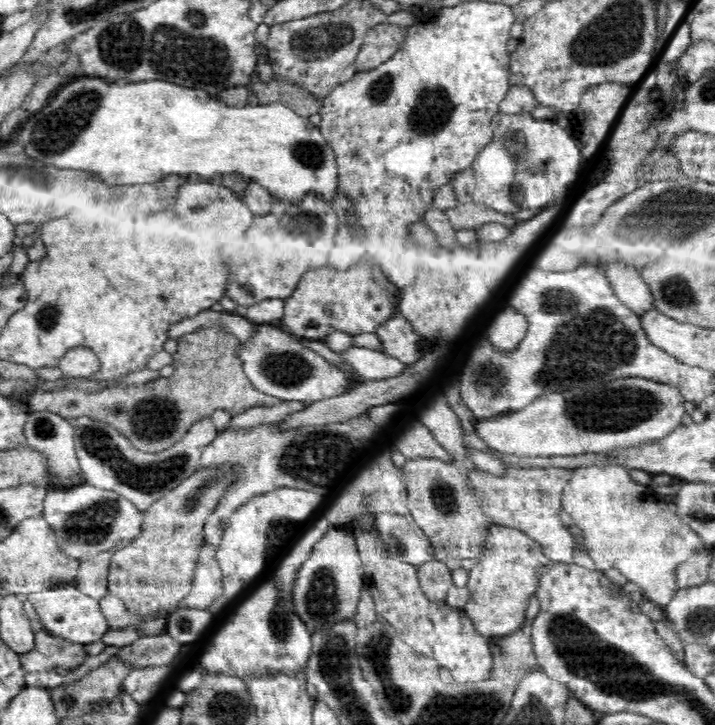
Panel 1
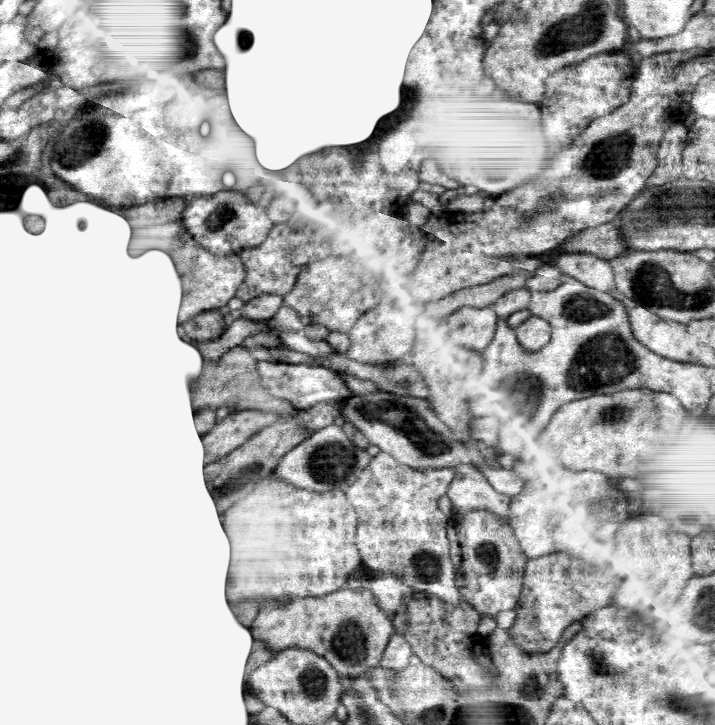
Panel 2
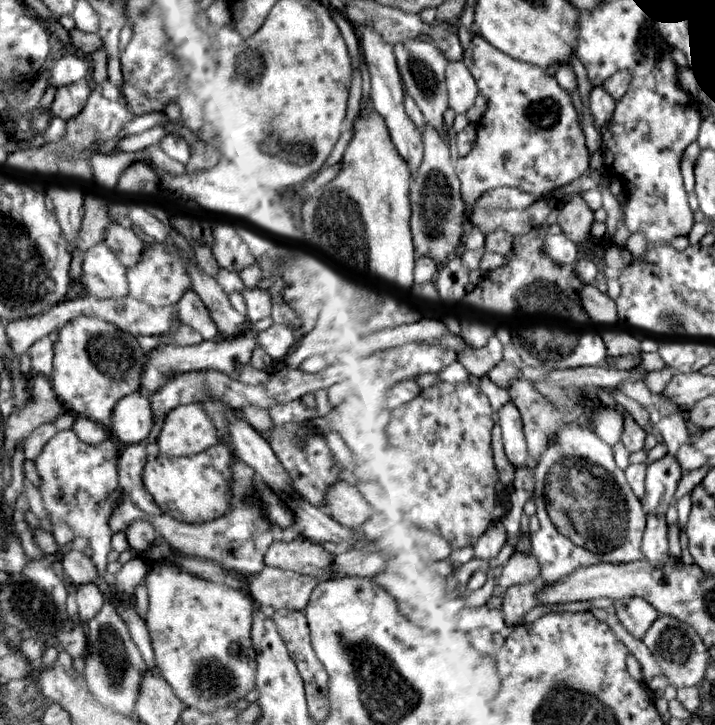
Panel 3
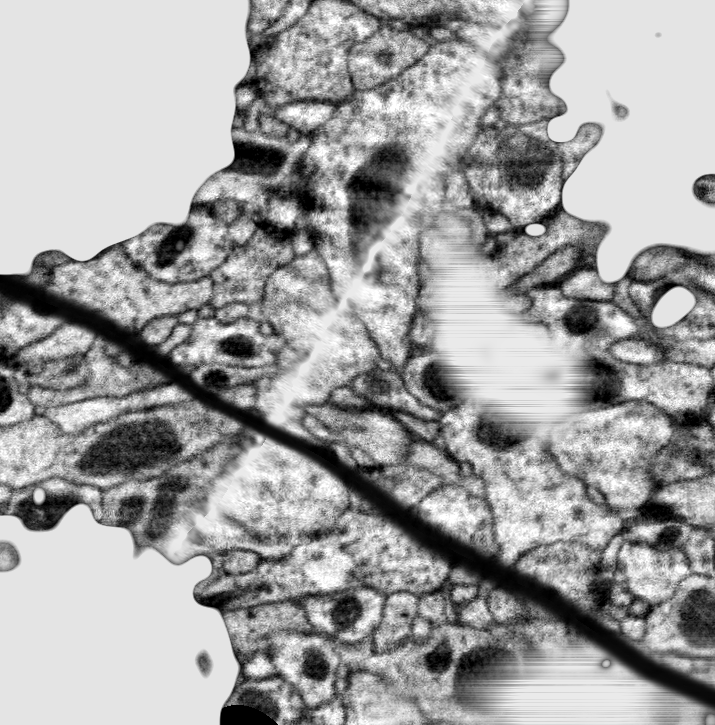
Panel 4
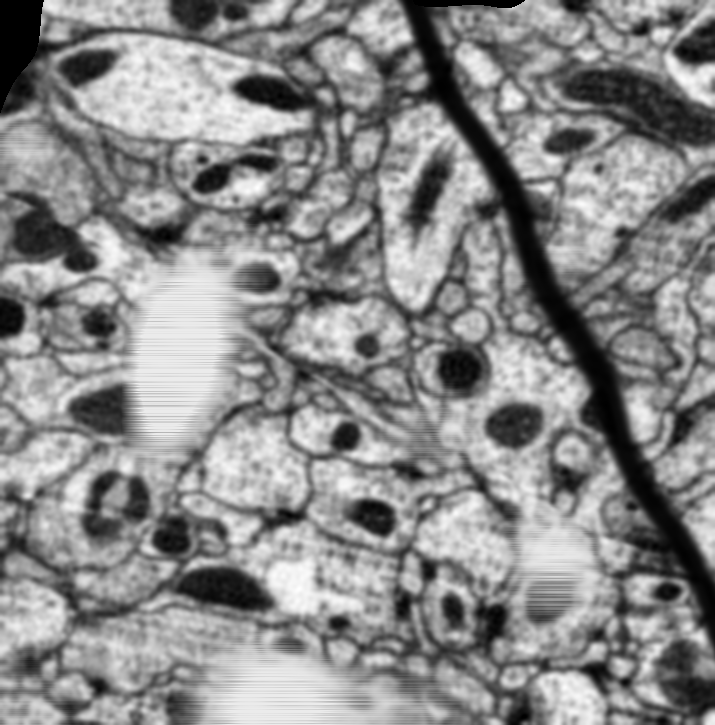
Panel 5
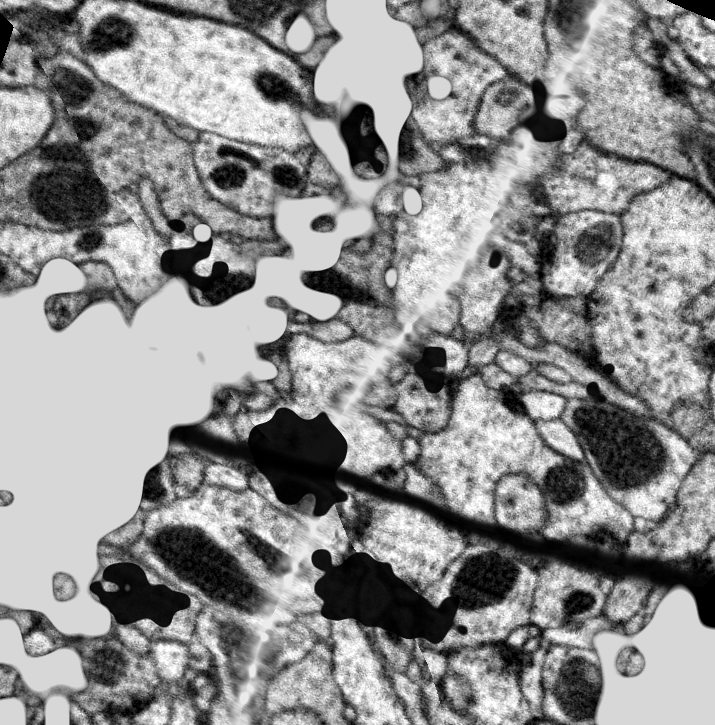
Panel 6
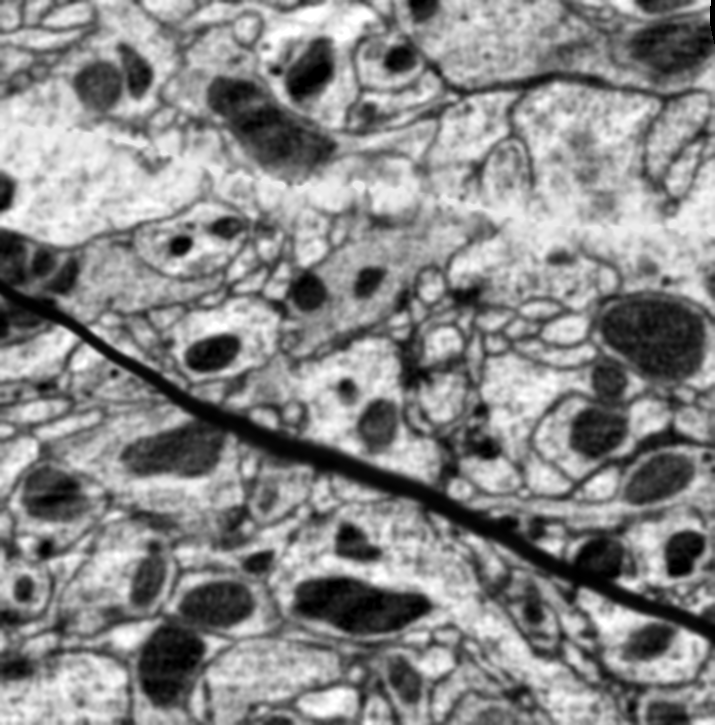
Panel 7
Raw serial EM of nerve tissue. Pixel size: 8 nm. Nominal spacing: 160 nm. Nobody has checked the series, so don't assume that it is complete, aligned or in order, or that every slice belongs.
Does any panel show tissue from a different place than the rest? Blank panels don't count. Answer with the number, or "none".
3

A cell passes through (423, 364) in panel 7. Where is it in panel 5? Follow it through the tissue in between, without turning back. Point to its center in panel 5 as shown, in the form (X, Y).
(471, 325)

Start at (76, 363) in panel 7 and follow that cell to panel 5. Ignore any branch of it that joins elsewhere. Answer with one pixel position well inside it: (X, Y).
(91, 293)

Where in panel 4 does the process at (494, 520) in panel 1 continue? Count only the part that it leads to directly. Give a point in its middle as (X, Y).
(503, 428)

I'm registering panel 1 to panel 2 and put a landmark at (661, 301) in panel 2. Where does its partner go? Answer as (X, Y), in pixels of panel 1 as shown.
(684, 308)

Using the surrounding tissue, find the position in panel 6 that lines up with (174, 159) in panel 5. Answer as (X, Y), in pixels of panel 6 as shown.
(207, 145)

